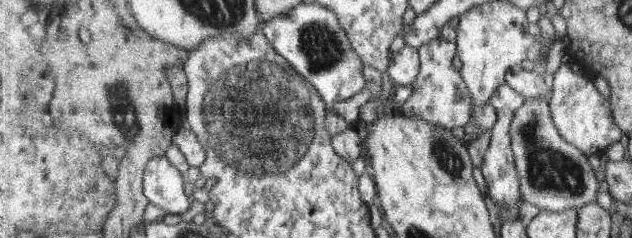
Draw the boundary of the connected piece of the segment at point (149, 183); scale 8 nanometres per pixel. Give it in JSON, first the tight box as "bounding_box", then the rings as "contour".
{"bounding_box":[144,156,192,215],"contour":[[[165,156],[153,158],[144,173],[144,194],[167,214],[180,215],[191,207],[192,197],[185,195],[185,174]]]}

